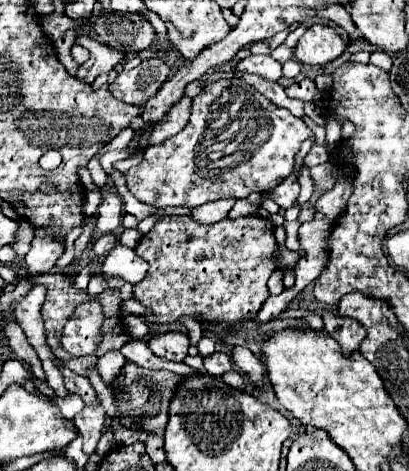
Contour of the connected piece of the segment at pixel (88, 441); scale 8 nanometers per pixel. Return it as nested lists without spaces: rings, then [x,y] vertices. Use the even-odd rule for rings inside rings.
[[[86,404],[84,410],[76,414],[76,418],[72,420],[84,438],[86,454],[92,454],[96,450],[96,444],[104,432],[104,420],[106,420],[106,412],[100,404]]]

